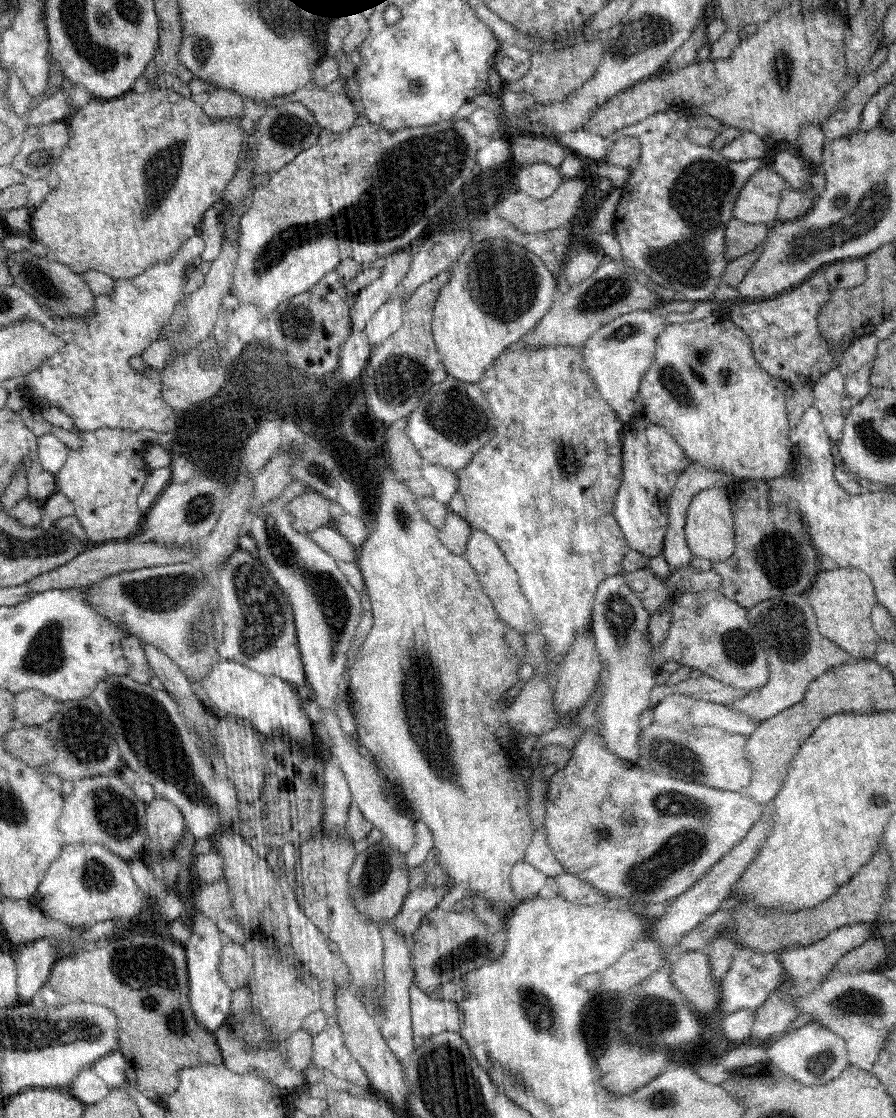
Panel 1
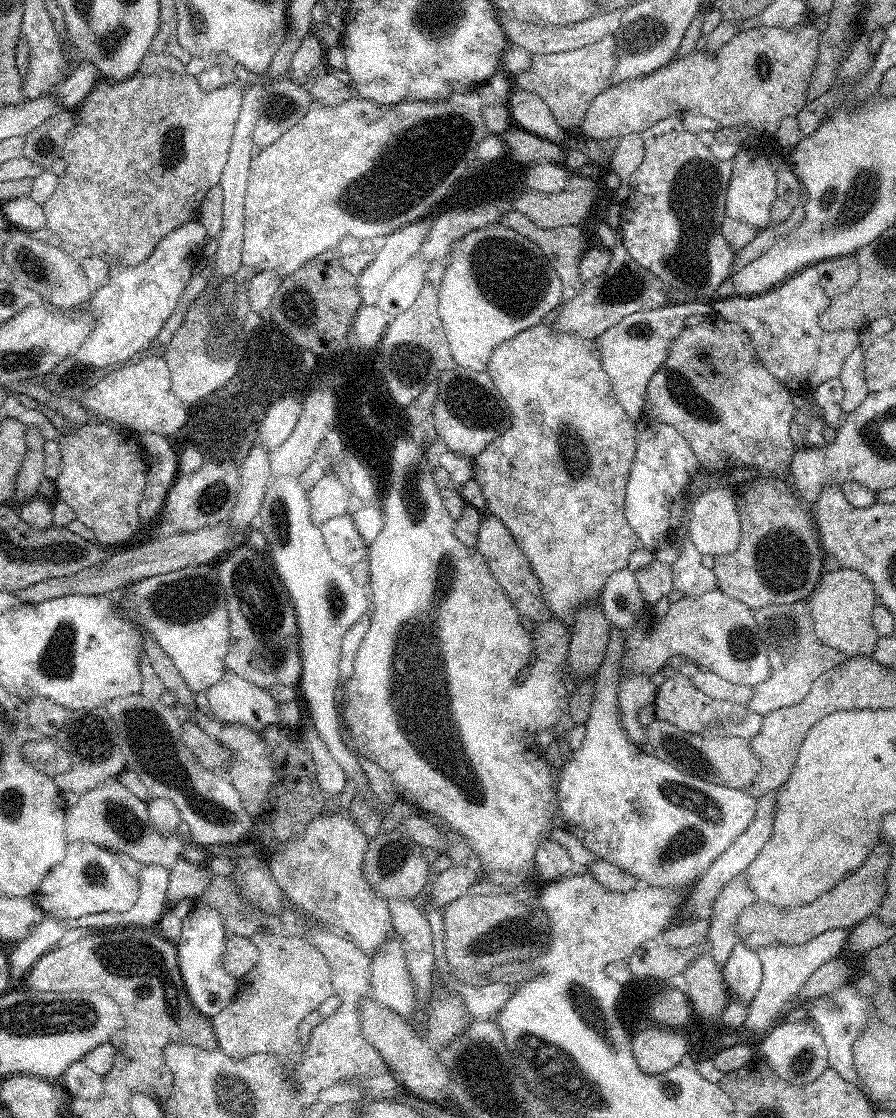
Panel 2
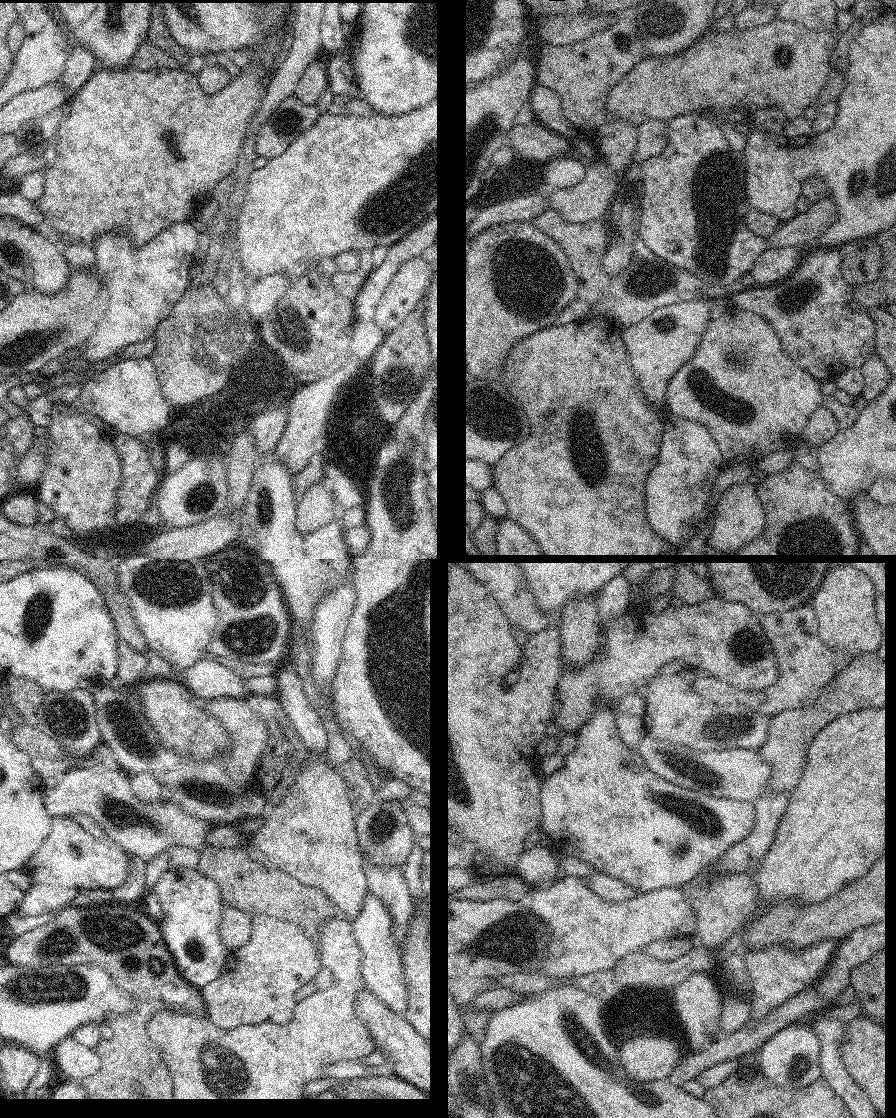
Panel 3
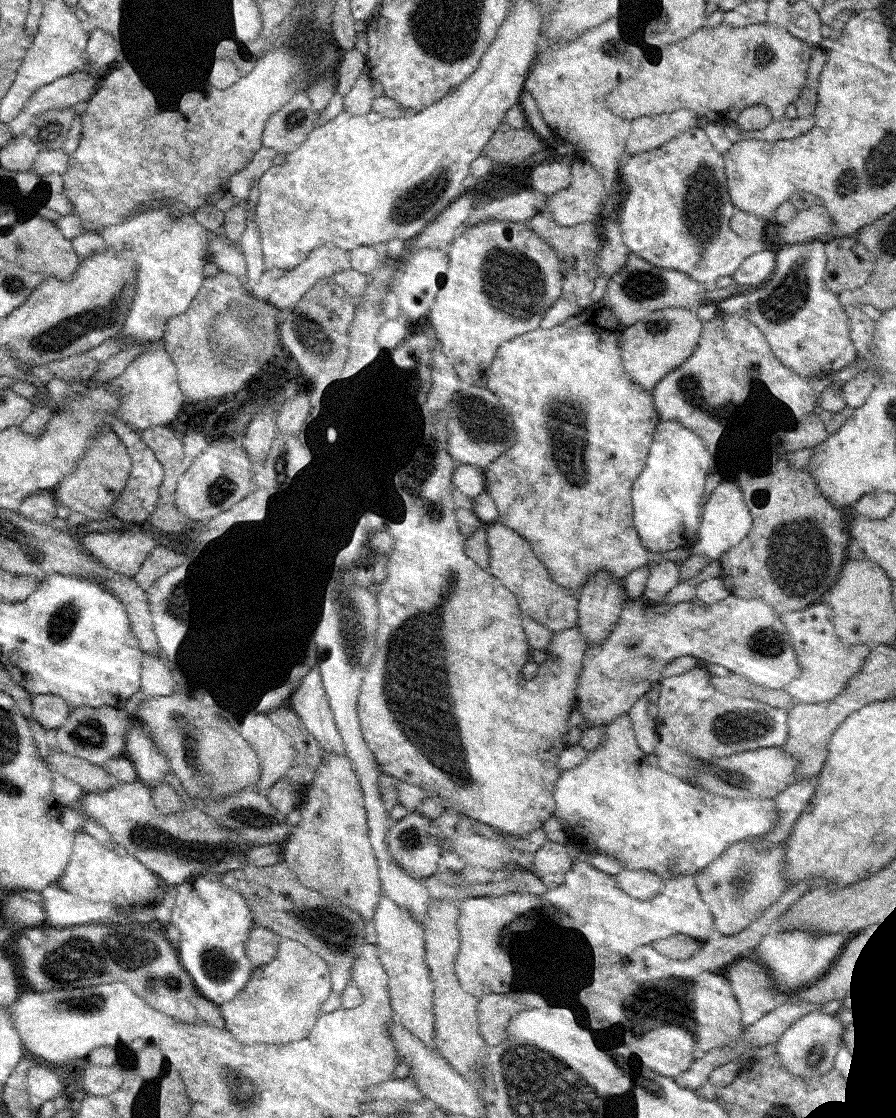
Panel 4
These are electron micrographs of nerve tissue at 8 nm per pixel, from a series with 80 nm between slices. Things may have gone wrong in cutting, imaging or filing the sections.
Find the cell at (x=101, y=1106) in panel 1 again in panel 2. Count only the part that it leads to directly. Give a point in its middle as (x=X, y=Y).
(x=143, y=971)

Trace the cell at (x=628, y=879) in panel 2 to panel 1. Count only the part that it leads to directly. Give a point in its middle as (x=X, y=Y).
(x=577, y=890)

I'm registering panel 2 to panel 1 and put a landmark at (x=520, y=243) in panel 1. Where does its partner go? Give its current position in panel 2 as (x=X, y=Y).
(x=525, y=239)

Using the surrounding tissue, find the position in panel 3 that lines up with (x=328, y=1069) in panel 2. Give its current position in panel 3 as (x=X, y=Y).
(x=313, y=1044)

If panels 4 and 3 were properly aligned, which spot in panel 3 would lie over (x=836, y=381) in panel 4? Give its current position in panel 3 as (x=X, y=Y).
(x=854, y=377)

